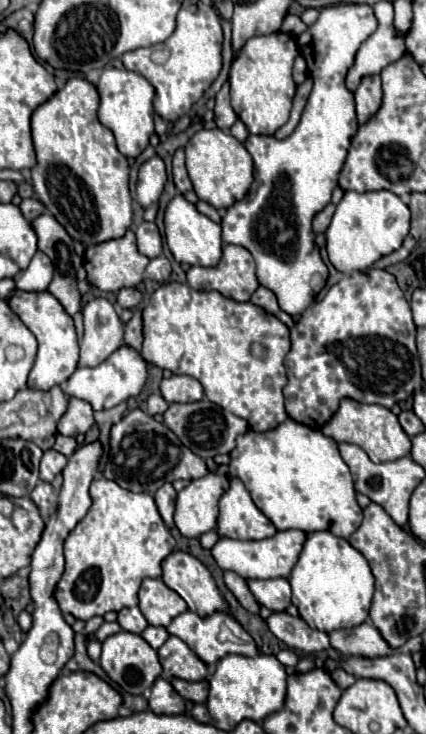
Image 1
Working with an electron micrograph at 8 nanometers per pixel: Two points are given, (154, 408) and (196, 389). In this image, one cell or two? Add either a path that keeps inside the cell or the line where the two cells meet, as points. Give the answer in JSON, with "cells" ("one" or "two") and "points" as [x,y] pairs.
{"cells":"two","points":[[159,392],[161,393],[161,396],[163,396],[163,398],[170,405]]}

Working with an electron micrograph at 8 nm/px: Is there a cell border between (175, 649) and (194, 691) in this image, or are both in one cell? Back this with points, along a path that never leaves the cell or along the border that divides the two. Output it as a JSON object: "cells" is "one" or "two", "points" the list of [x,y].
{"cells":"two","points":[[171,681],[176,680],[177,678],[180,678],[181,680],[188,680],[189,682],[200,682],[201,680],[207,679]]}

